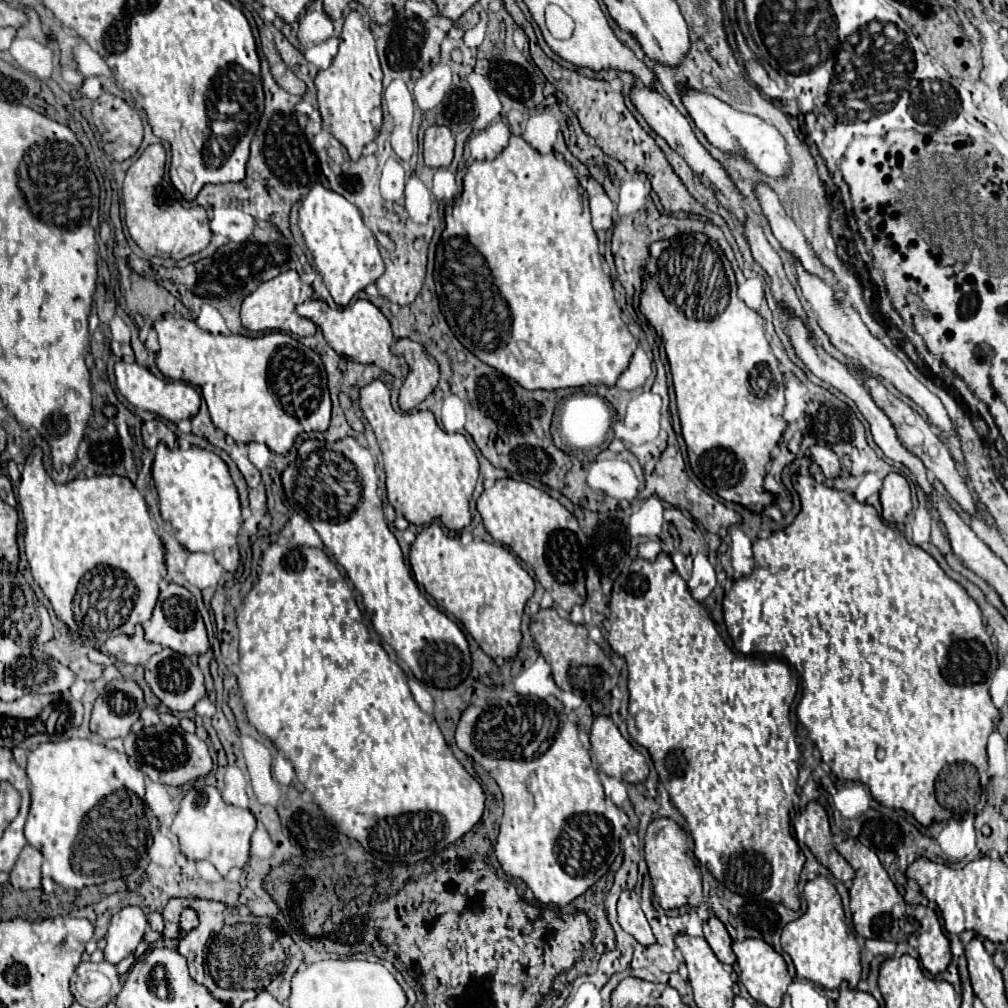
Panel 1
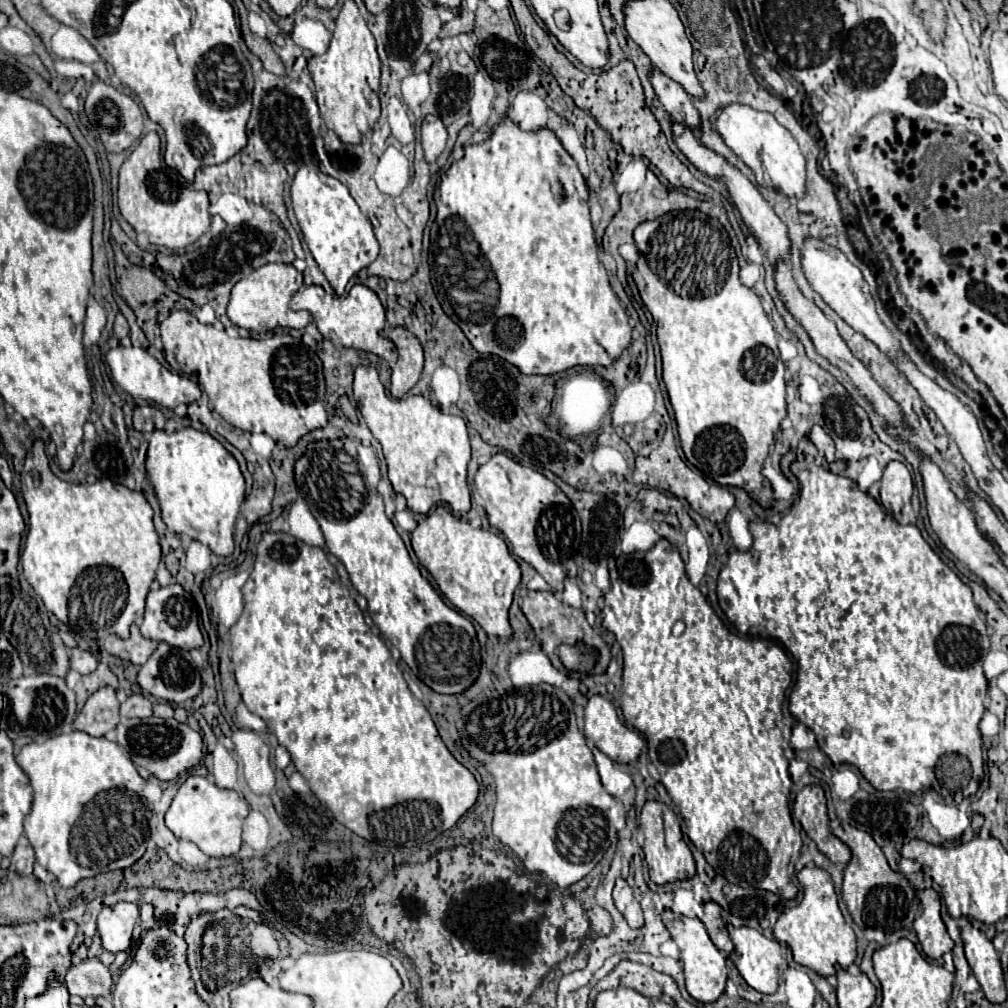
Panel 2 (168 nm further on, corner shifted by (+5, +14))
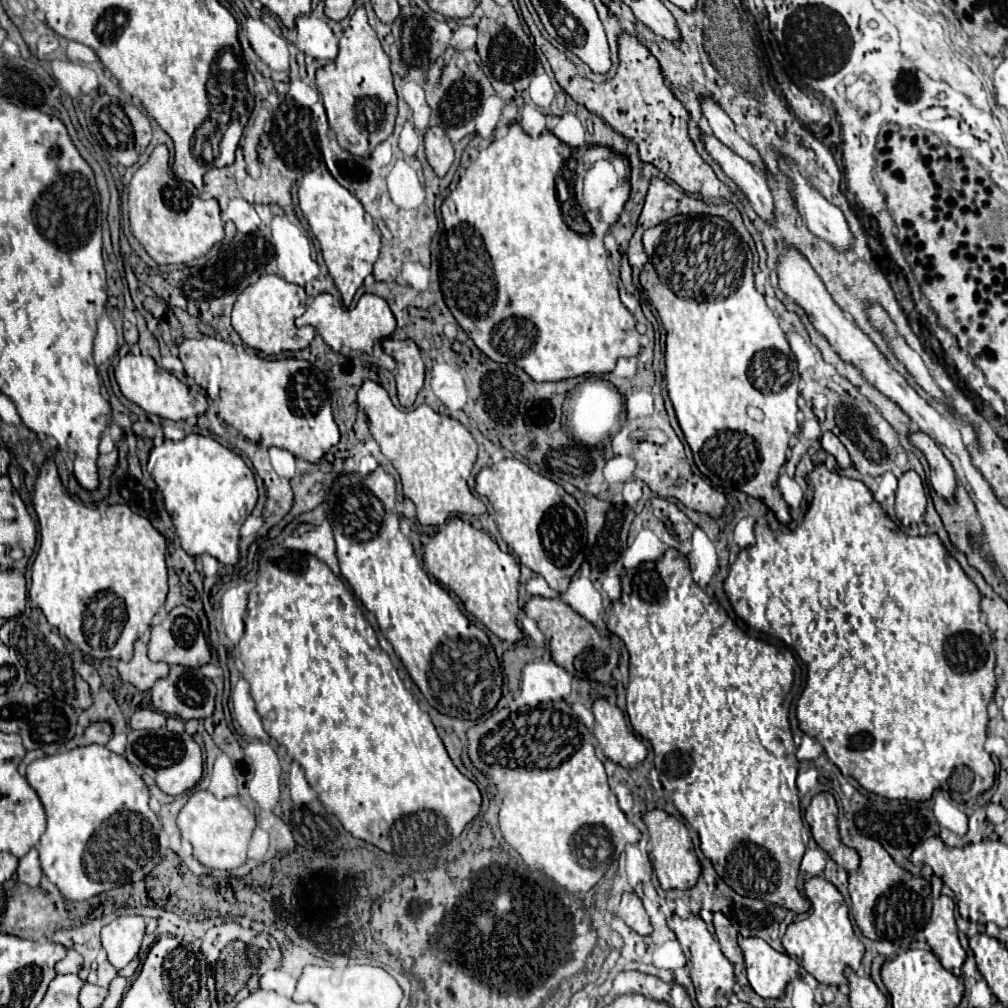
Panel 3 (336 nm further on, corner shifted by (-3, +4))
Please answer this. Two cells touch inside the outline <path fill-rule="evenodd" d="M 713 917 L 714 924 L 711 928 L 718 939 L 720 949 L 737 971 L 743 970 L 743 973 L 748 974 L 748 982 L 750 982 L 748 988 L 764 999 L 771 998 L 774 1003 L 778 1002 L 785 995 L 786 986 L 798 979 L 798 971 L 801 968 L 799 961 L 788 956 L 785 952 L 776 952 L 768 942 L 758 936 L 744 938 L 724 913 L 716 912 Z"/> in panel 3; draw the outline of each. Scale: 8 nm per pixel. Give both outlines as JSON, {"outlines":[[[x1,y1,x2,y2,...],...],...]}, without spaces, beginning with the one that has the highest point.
{"outlines":[[[722,912,714,913,713,917,714,924,711,928,714,930,716,939,718,939,720,949,722,949,724,956,728,958,737,971,744,970,745,959,738,945,737,936,739,933,736,927,731,924,731,920]],[[737,936,744,959,743,973,748,974,750,990,764,999,778,1002,786,991,786,986,799,977,799,961,785,952,776,952,768,942,758,936]]]}

